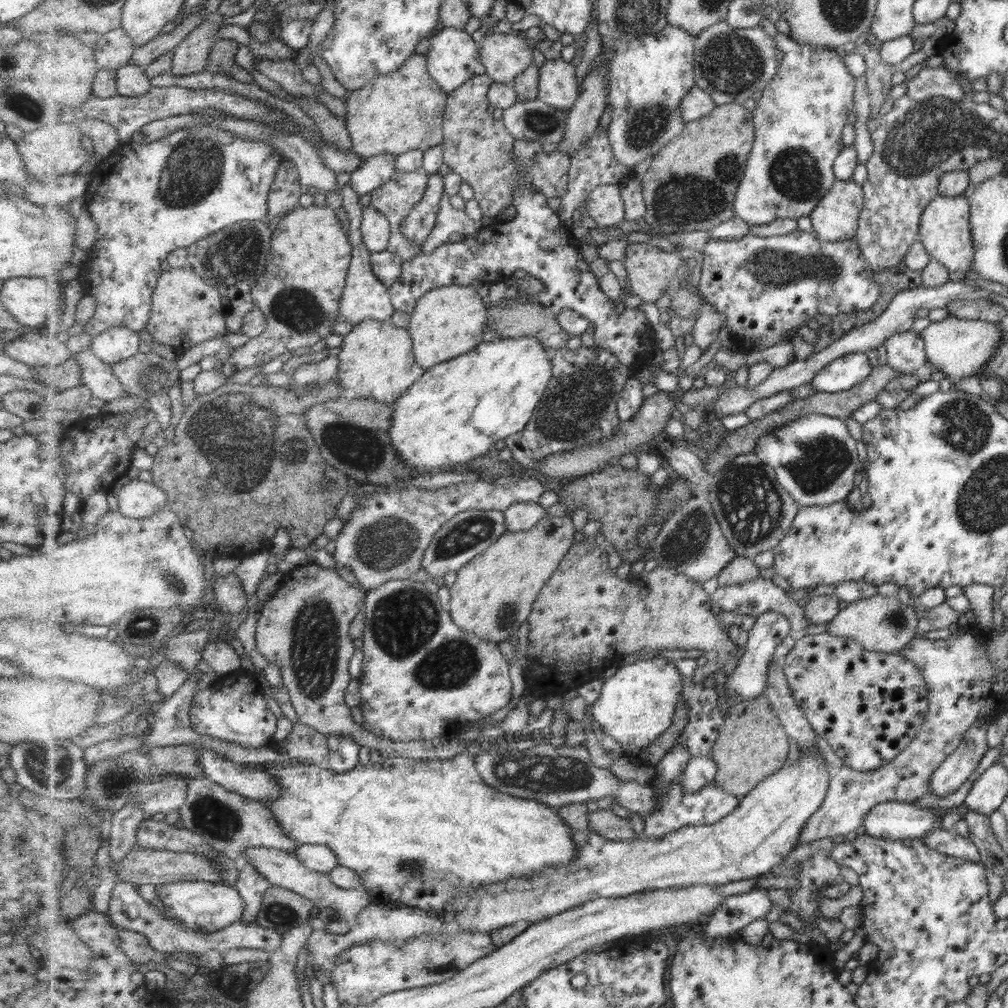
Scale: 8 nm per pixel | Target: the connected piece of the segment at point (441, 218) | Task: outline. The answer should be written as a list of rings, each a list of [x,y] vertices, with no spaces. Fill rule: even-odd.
[[[444,194],[440,202],[440,211],[437,215],[437,224],[433,228],[429,238],[422,246],[423,254],[433,254],[439,246],[448,243],[449,238],[457,233],[477,237],[479,230],[483,227],[482,222],[469,218],[462,209],[452,205],[449,194]]]

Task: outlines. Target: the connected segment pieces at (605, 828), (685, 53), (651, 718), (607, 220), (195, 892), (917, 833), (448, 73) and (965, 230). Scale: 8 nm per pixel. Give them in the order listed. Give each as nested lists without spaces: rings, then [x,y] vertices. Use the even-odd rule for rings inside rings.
[[[611,809],[591,811],[588,816],[589,830],[601,833],[608,839],[638,839],[641,835],[633,832],[629,819],[616,816]]]
[[[667,25],[664,30],[654,35],[647,35],[645,37],[633,40],[631,42],[625,42],[615,39],[603,39],[601,44],[601,51],[603,51],[603,45],[608,46],[610,50],[614,50],[614,55],[610,60],[610,68],[608,72],[608,104],[612,106],[610,112],[611,120],[608,124],[609,140],[615,155],[615,158],[625,166],[629,168],[635,168],[639,162],[645,162],[647,158],[653,157],[665,146],[668,146],[672,140],[675,140],[685,130],[686,120],[682,117],[682,100],[692,91],[692,88],[696,86],[696,38],[689,35],[689,32],[685,31],[679,26]]]
[[[660,655],[647,660],[627,661],[620,664],[616,673],[603,682],[600,696],[592,703],[588,716],[593,718],[595,728],[601,727],[604,734],[613,737],[627,755],[643,754],[645,748],[673,724],[677,702],[682,698],[684,684],[689,679],[682,675],[676,663]]]
[[[604,184],[595,187],[585,201],[585,208],[599,227],[615,227],[626,219],[620,185]]]
[[[177,881],[156,886],[157,896],[164,903],[162,910],[169,920],[181,922],[189,929],[200,928],[204,932],[214,933],[236,922],[245,912],[245,901],[237,887],[225,882]]]
[[[885,801],[877,803],[871,808],[864,819],[861,821],[863,832],[869,836],[886,838],[886,840],[904,840],[919,838],[926,832],[932,831],[935,827],[939,828],[941,818],[933,815],[932,808],[917,807],[913,803]]]
[[[442,26],[430,38],[428,53],[428,69],[431,76],[445,89],[445,92],[453,92],[473,77],[486,74],[486,66],[483,64],[479,43],[476,43],[471,34],[458,28]]]
[[[935,195],[926,205],[918,222],[919,242],[925,248],[929,259],[947,268],[948,273],[965,273],[973,264],[973,239],[969,233],[969,203],[962,195]]]

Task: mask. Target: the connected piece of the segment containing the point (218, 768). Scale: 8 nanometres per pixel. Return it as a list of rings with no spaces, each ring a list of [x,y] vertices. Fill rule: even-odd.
[[[198,750],[201,752],[200,764],[202,764],[202,769],[205,770],[207,778],[224,787],[226,790],[247,798],[253,798],[253,800],[258,800],[265,806],[280,795],[280,790],[283,787],[279,785],[279,781],[275,781],[273,775],[265,772],[261,768],[257,768],[254,763],[241,764],[231,759],[225,759],[223,756],[219,756],[218,753],[211,752],[211,750]]]

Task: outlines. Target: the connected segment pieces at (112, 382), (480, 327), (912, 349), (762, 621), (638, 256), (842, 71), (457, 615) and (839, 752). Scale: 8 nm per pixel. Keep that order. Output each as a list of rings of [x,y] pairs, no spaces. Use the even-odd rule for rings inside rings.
[[[91,349],[75,351],[74,356],[80,360],[82,385],[85,385],[92,392],[93,397],[100,398],[105,402],[113,402],[119,398],[127,398],[131,394],[125,389],[125,386],[113,374],[112,366],[103,362]]]
[[[451,284],[434,288],[425,294],[411,315],[408,331],[412,334],[417,363],[425,370],[464,355],[483,343],[485,332],[490,330],[489,312],[481,296],[470,285]]]
[[[912,330],[892,334],[883,344],[886,346],[886,366],[901,374],[914,374],[925,364],[923,341]]]
[[[767,611],[757,618],[754,627],[750,630],[750,637],[746,646],[745,654],[735,669],[727,677],[724,690],[727,696],[735,697],[738,702],[748,701],[766,694],[770,663],[776,648],[793,633],[793,624],[783,613]]]
[[[649,243],[631,244],[627,248],[627,254],[622,259],[622,265],[628,272],[628,281],[630,282],[630,291],[633,295],[641,297],[644,303],[655,303],[664,294],[669,295],[672,302],[671,309],[677,317],[691,318],[695,317],[696,322],[692,326],[693,343],[697,345],[702,352],[707,352],[709,346],[713,346],[713,342],[717,342],[719,338],[719,330],[721,330],[721,316],[719,316],[716,308],[708,303],[702,294],[693,290],[691,284],[691,274],[695,269],[690,270],[685,266],[685,261],[679,254],[677,249],[671,252],[665,252],[661,248],[656,248]]]
[[[763,18],[760,25],[776,41],[782,59],[776,78],[764,88],[753,110],[756,132],[754,147],[736,194],[736,215],[745,219],[750,226],[771,224],[774,219],[799,220],[812,215],[813,209],[836,183],[834,164],[843,147],[841,131],[847,122],[849,110],[855,104],[851,102],[851,96],[855,94],[853,75],[837,53],[792,40],[789,35],[781,34],[768,18]]]
[[[571,516],[543,519],[535,528],[507,532],[483,554],[476,556],[461,570],[450,586],[450,615],[463,630],[493,642],[517,636],[522,624],[529,624],[537,597],[560,567],[575,544],[576,526]]]
[[[826,630],[819,634],[798,636],[793,650],[782,663],[800,710],[819,736],[831,746],[842,766],[868,772],[891,762],[909,742],[913,742],[923,724],[927,713],[925,683],[915,665],[898,651],[885,654],[865,650],[856,640],[833,636]]]

